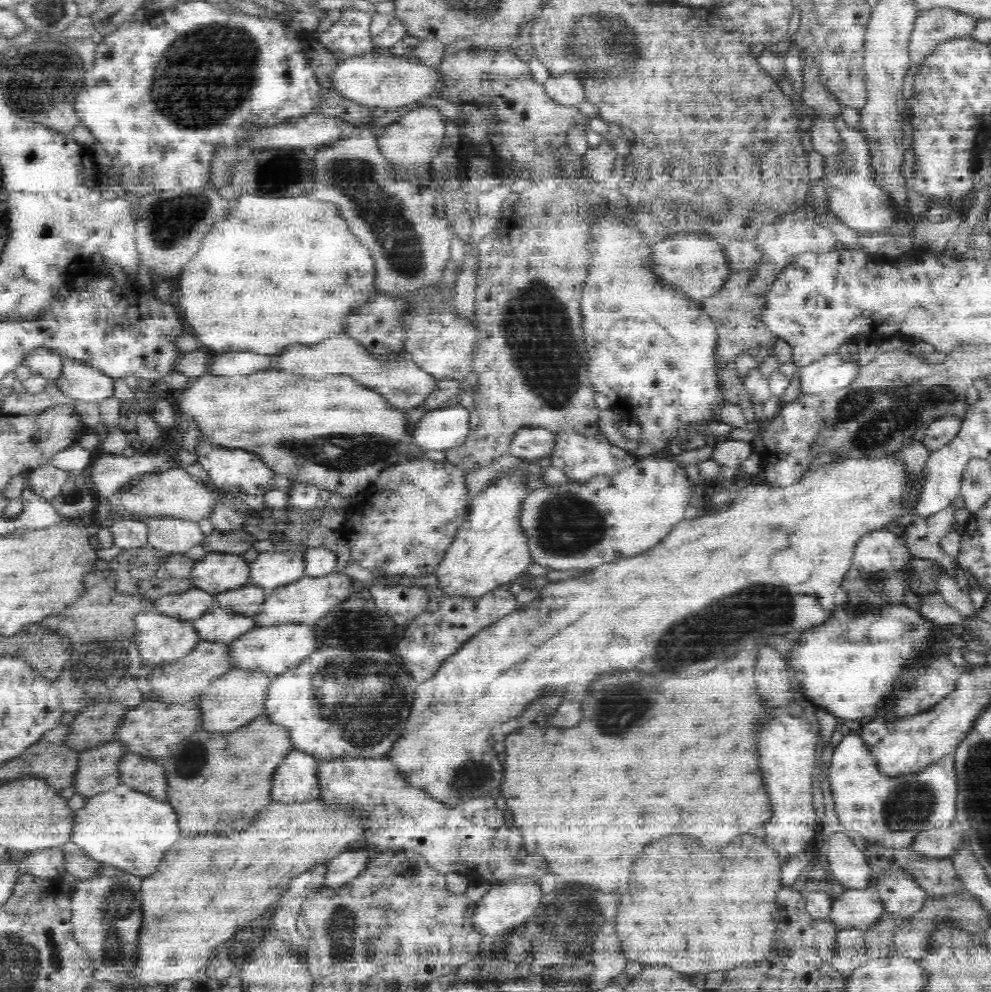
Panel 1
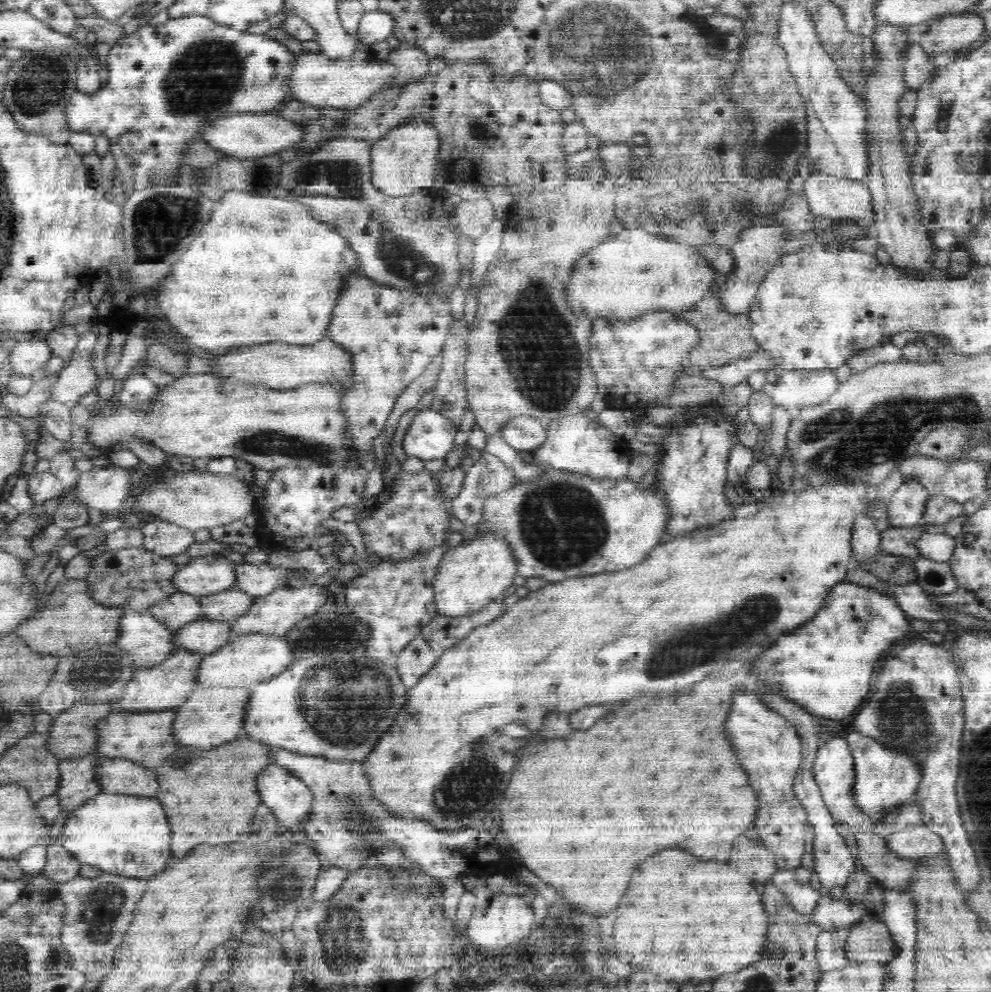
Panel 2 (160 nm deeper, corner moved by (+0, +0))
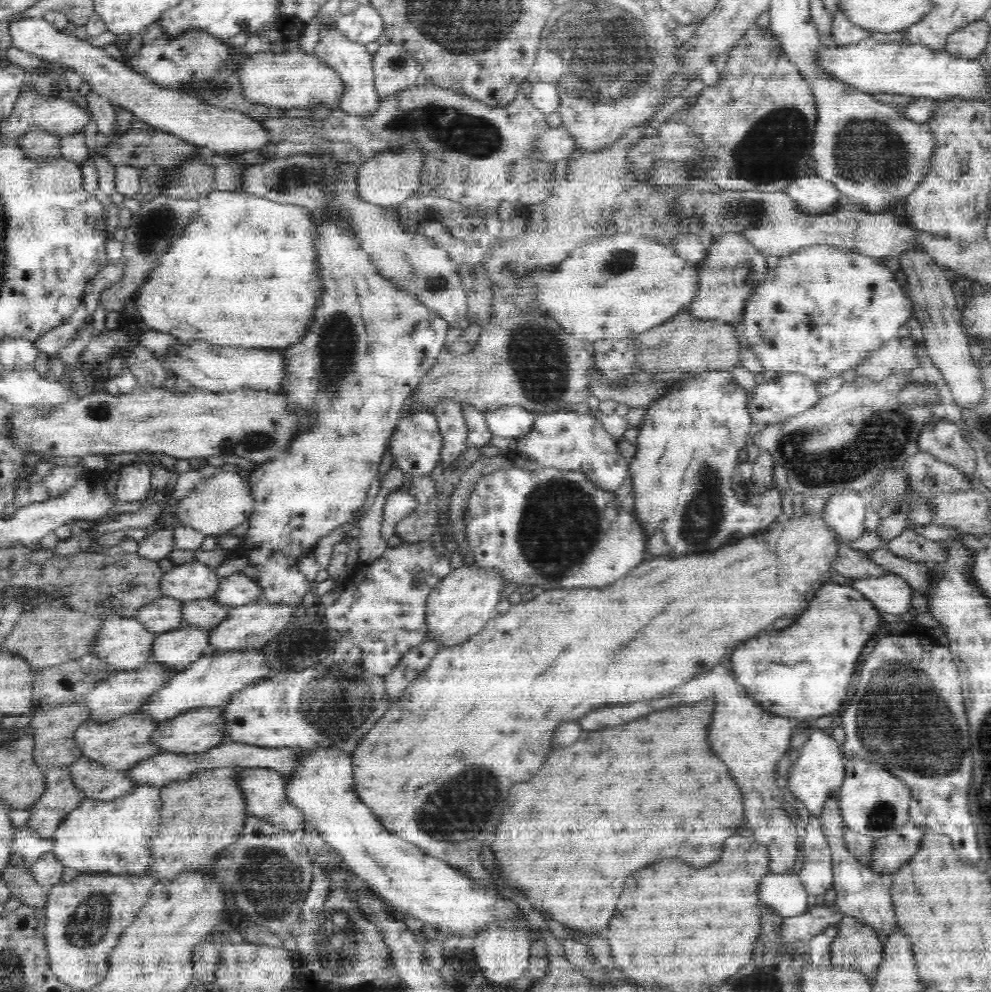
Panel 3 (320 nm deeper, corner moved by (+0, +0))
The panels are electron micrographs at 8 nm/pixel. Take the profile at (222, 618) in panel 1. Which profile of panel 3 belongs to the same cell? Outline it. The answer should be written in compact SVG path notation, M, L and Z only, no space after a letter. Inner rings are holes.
M184 624L158 634L154 654L157 662L169 664L179 672L202 655L209 654L211 647L212 629Z

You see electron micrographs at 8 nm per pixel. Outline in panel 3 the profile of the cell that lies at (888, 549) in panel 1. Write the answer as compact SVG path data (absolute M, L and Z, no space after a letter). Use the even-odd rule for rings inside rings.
M839 491L824 507L826 519L841 533L844 543L864 538L869 498L854 491Z

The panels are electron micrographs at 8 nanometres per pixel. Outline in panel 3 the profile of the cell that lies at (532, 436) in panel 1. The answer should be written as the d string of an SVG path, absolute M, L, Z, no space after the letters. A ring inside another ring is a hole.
M510 407L502 408L501 411L490 411L485 417L494 436L518 440L534 430L537 414L522 408Z

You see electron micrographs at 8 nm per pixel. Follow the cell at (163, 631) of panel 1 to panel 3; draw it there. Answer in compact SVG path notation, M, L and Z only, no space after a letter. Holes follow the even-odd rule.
M108 615L106 618L105 627L101 628L94 650L98 656L104 656L118 671L136 670L143 664L156 662L154 645L158 633L146 628L146 625L137 616Z

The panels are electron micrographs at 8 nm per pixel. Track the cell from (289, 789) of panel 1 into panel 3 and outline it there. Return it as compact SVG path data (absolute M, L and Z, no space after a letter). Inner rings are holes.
M242 768L241 787L245 791L248 800L249 814L262 817L276 825L282 831L299 833L304 828L306 816L302 809L298 808L292 800L289 800L289 779L281 772L270 768Z

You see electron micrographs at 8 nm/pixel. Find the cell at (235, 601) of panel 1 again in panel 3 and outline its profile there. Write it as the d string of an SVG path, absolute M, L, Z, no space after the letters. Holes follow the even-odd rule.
M217 597L185 601L183 606L184 624L213 630L228 618L233 607L232 604L222 604Z

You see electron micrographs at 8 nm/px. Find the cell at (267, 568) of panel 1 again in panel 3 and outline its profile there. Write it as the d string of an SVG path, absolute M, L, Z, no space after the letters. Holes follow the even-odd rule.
M237 571L222 579L221 588L214 597L217 597L222 604L239 607L256 601L263 595L263 586L257 578L248 577L241 571Z

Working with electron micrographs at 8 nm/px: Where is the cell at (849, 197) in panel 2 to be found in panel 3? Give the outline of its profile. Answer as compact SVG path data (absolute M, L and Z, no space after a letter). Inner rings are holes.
M814 173L798 178L787 186L789 195L799 208L811 215L836 212L840 200L845 199L838 187L828 180L814 176Z

